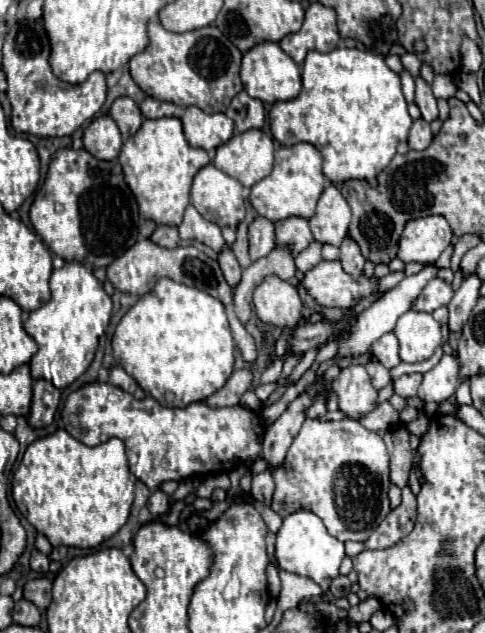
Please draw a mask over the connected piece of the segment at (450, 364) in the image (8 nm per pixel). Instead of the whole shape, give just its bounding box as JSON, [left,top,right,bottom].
[419,356,459,416]

